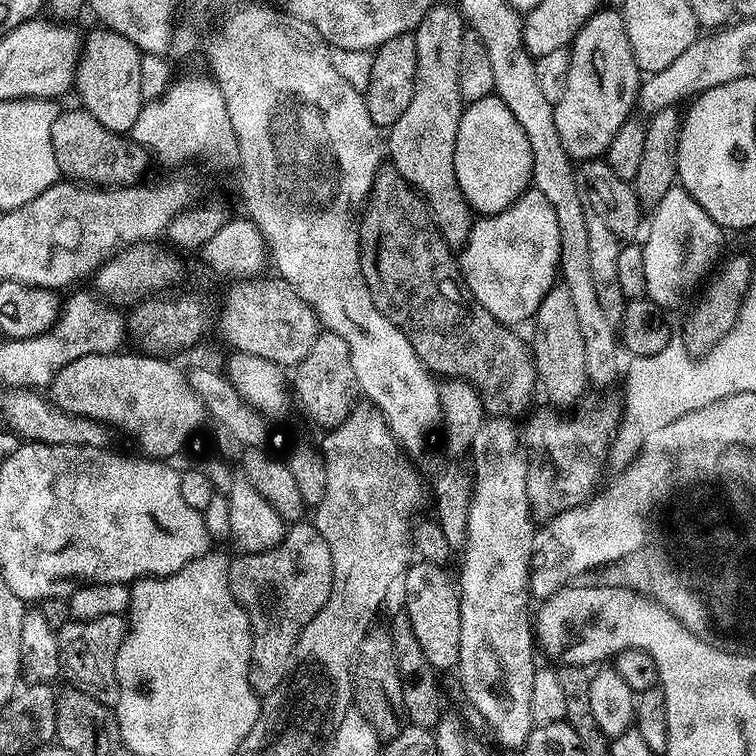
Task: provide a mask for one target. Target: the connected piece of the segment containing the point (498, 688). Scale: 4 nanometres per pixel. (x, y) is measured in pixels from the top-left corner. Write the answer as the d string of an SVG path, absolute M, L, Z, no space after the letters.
M488 418L485 419L484 425L478 430L478 434L474 434L474 442L470 449L470 457L472 456L472 468L476 471L476 481L473 479L470 484L470 499L468 501L468 538L466 543L463 545L462 553L464 552L464 566L460 570L460 576L458 575L458 591L460 593L460 609L462 610L462 646L460 647L460 662L458 665L458 673L460 672L460 680L464 683L464 692L468 695L468 700L472 703L472 708L485 720L486 723L492 727L492 732L505 744L508 748L516 748L516 750L523 749L524 743L528 741L528 735L532 733L534 727L532 719L530 718L530 694L534 687L534 674L538 667L538 661L532 657L532 648L534 652L534 620L530 615L530 608L528 612L528 600L530 601L529 593L526 591L528 586L528 573L530 571L528 563L530 562L530 542L532 541L532 534L534 531L534 517L532 515L532 507L528 501L528 495L526 494L526 470L528 469L528 461L525 453L521 451L520 447L522 444L522 432L519 427L515 428L513 421L508 418Z

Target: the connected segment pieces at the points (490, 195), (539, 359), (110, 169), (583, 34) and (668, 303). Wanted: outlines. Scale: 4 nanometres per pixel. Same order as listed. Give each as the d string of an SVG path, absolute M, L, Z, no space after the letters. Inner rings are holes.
M493 94L481 100L471 101L465 107L462 118L458 122L458 134L454 146L454 174L458 174L458 186L462 186L462 194L472 207L473 213L480 216L493 216L506 206L510 206L522 193L527 192L532 183L532 155L530 142L526 142L526 130L518 126L518 118L510 114L510 106Z
M563 282L552 285L542 298L534 317L536 333L530 336L532 357L536 360L536 378L549 405L572 406L590 387L586 374L586 346L582 343L582 329L578 326L578 313L570 290ZM577 399L577 400L576 400ZM576 400L576 401L575 401ZM568 404L568 405L564 405Z
M75 106L69 112L57 111L54 126L50 126L50 142L61 173L88 186L123 186L137 183L148 168L150 153L127 135L106 130L94 114Z
M601 7L597 10L578 30L571 42L568 57L570 70L566 74L566 94L562 94L562 98L554 105L554 126L558 126L558 138L562 138L562 146L566 146L566 154L573 161L594 160L607 153L614 134L618 134L618 126L622 126L633 115L640 95L642 73L634 62L634 54L626 38L623 15L612 8Z
M679 186L666 190L662 202L651 209L650 216L648 237L642 240L647 299L657 308L667 310L682 303L684 295L717 267L726 232L718 222L714 222L714 218L710 218L710 214L706 214L706 210L702 210L702 206L698 206L698 202L694 202L686 189Z

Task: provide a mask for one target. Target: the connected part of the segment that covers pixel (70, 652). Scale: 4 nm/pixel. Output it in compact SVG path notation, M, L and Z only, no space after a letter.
M107 616L106 618L94 618L93 620L69 619L57 631L58 650L60 651L60 663L65 673L72 675L72 680L79 691L90 694L102 706L115 709L118 702L118 674L116 663L118 662L118 650L124 641L124 635L128 633L128 622L124 616Z

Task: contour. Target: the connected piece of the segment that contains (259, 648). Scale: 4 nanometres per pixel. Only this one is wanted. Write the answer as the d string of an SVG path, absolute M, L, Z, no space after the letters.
M296 522L285 531L282 542L265 552L246 552L229 559L230 594L242 606L250 622L250 670L248 681L253 692L263 698L271 694L292 671L296 643L310 618L326 606L334 582L330 546L315 523Z

